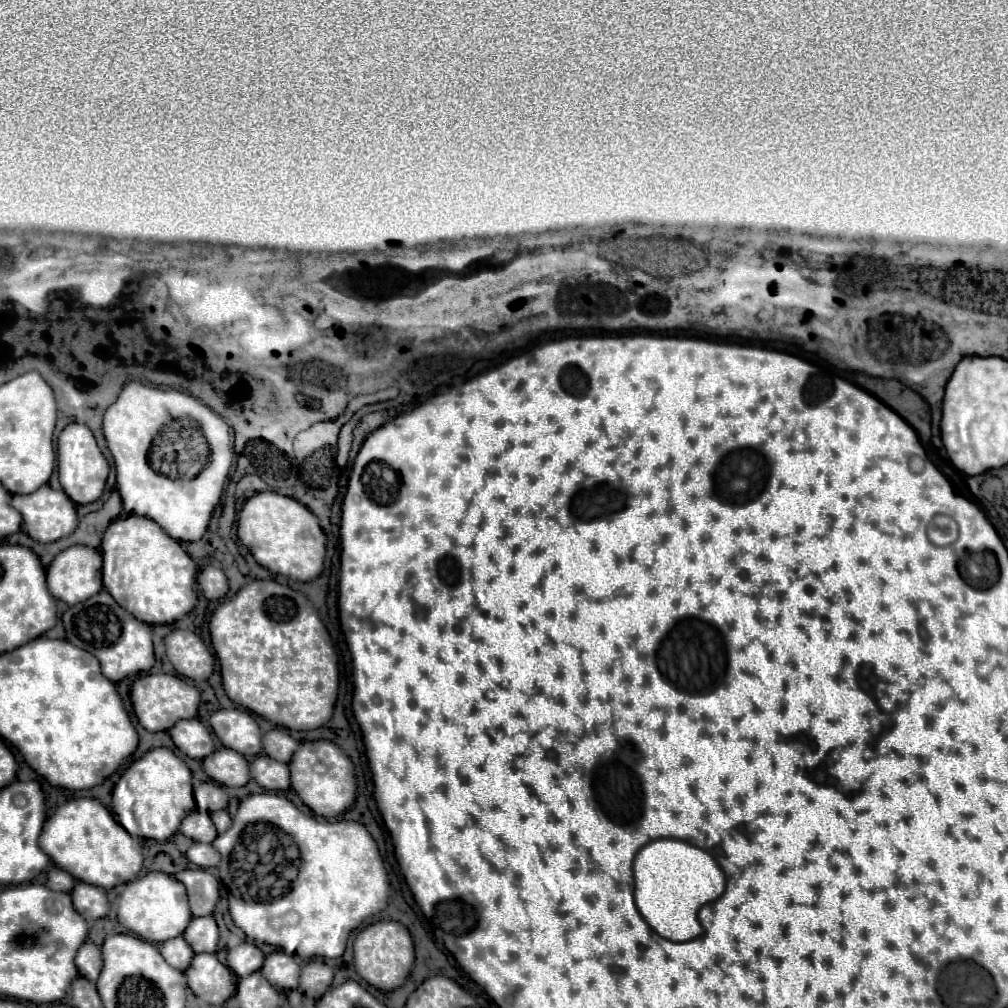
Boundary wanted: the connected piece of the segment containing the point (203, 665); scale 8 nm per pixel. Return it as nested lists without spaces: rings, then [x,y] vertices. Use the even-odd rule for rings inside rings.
[[[172,630],[166,638],[166,656],[180,676],[202,682],[212,676],[214,656],[208,646],[190,630]]]

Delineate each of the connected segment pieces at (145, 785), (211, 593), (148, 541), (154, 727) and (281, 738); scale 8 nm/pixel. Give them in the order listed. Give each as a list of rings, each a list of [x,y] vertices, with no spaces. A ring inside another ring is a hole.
[[[154,748],[136,760],[114,786],[112,812],[114,818],[126,828],[132,837],[168,840],[182,822],[182,816],[196,808],[192,796],[192,772],[188,766],[168,748]]]
[[[204,566],[196,576],[196,584],[208,600],[218,600],[228,592],[226,574],[216,566]]]
[[[128,516],[114,520],[102,536],[104,588],[132,616],[146,624],[172,624],[196,606],[196,562],[154,520]]]
[[[146,674],[136,678],[130,688],[130,698],[134,704],[134,712],[138,716],[138,722],[148,732],[170,730],[178,720],[194,718],[198,714],[198,704],[200,704],[200,692],[196,690],[196,686],[188,684],[176,674]]]
[[[274,728],[264,734],[264,752],[278,762],[290,762],[296,748],[298,742],[282,728]]]

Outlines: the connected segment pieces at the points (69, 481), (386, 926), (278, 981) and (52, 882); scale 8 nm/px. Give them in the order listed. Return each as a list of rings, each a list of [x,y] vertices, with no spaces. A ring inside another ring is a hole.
[[[68,424],[58,436],[58,478],[70,500],[76,504],[90,504],[98,500],[102,496],[108,472],[108,462],[102,456],[90,428],[84,424]]]
[[[394,920],[376,922],[360,930],[354,938],[354,968],[374,988],[392,992],[400,988],[414,964],[414,944],[406,926]]]
[[[272,952],[266,956],[266,962],[262,966],[262,976],[270,980],[270,984],[276,990],[296,990],[298,978],[300,978],[300,964],[284,952]]]
[[[54,866],[48,870],[46,884],[48,884],[48,888],[54,888],[54,892],[70,892],[74,888],[74,878],[66,870]]]

